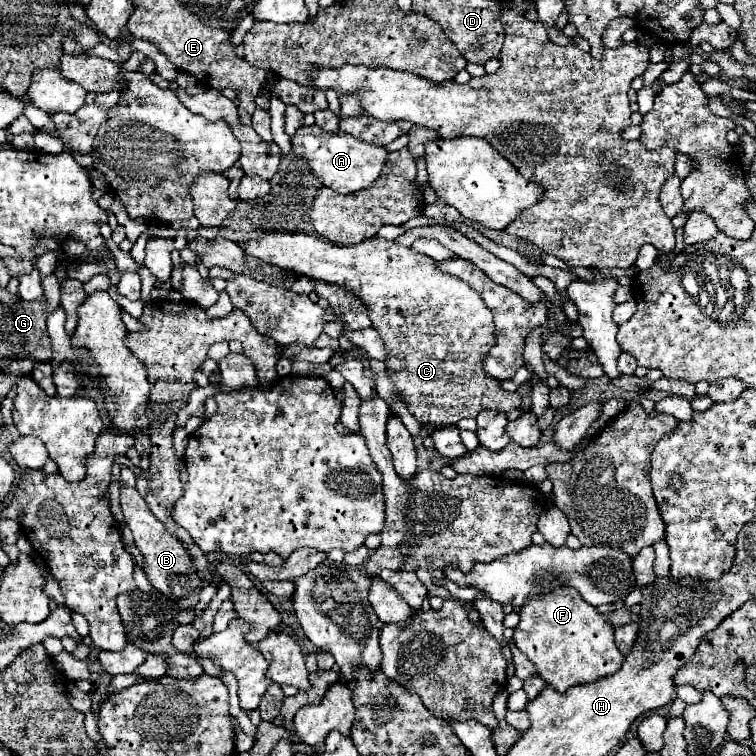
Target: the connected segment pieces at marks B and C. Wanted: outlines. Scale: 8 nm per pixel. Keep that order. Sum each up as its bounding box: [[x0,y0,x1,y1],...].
[[120,465,204,607],[240,231,522,427]]

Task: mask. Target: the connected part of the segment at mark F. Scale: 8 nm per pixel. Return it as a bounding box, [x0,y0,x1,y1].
[514,589,624,693]

